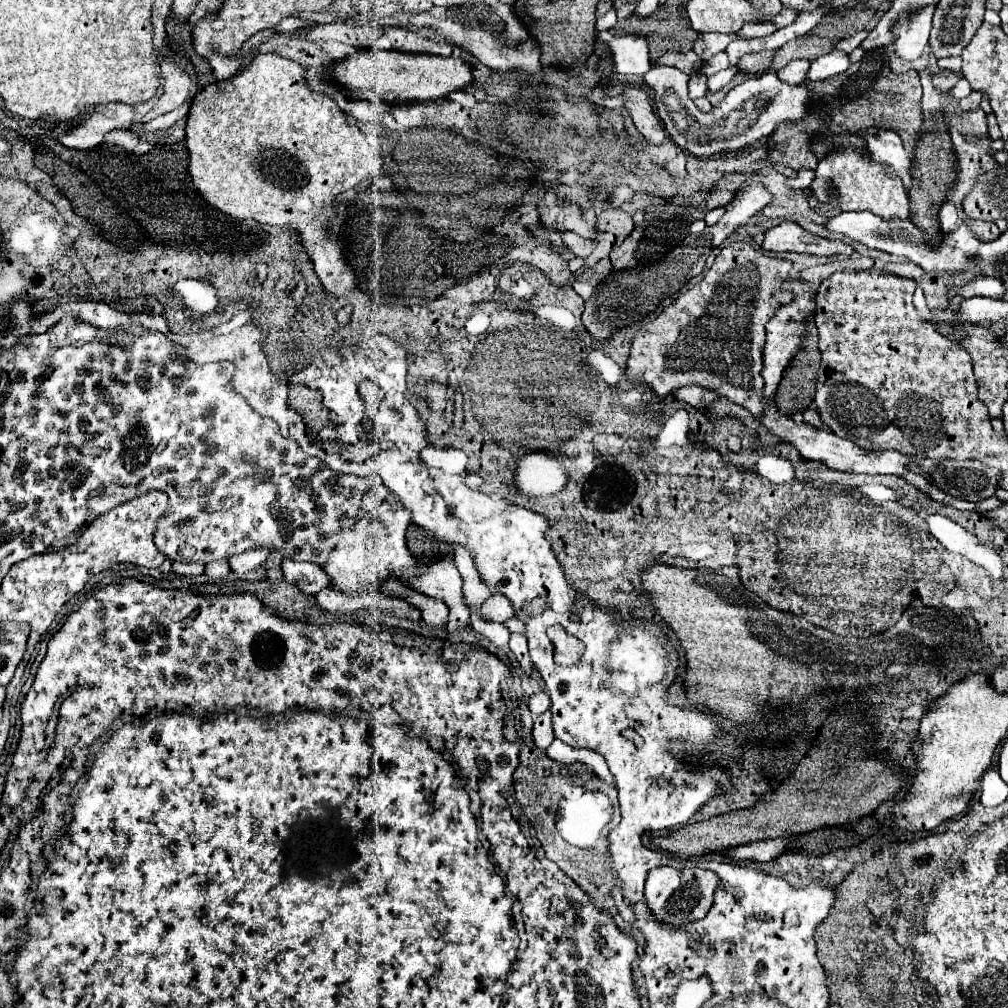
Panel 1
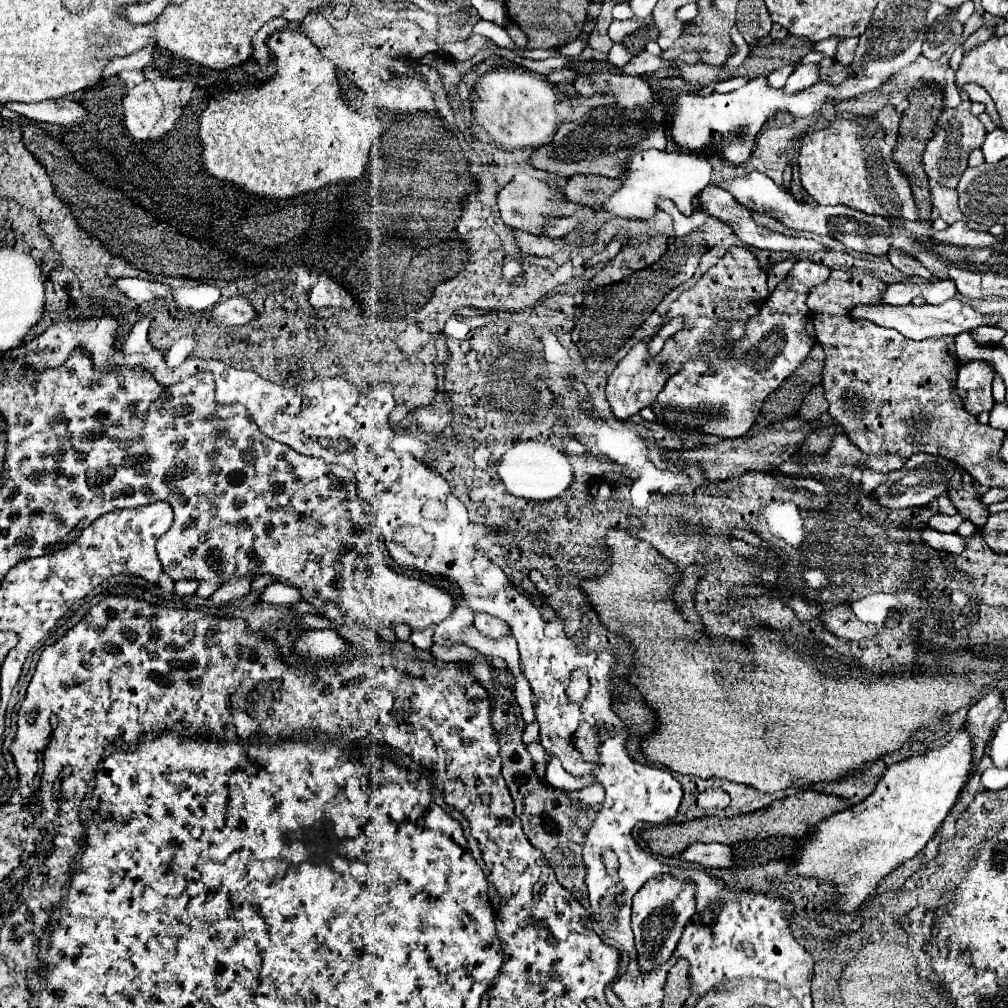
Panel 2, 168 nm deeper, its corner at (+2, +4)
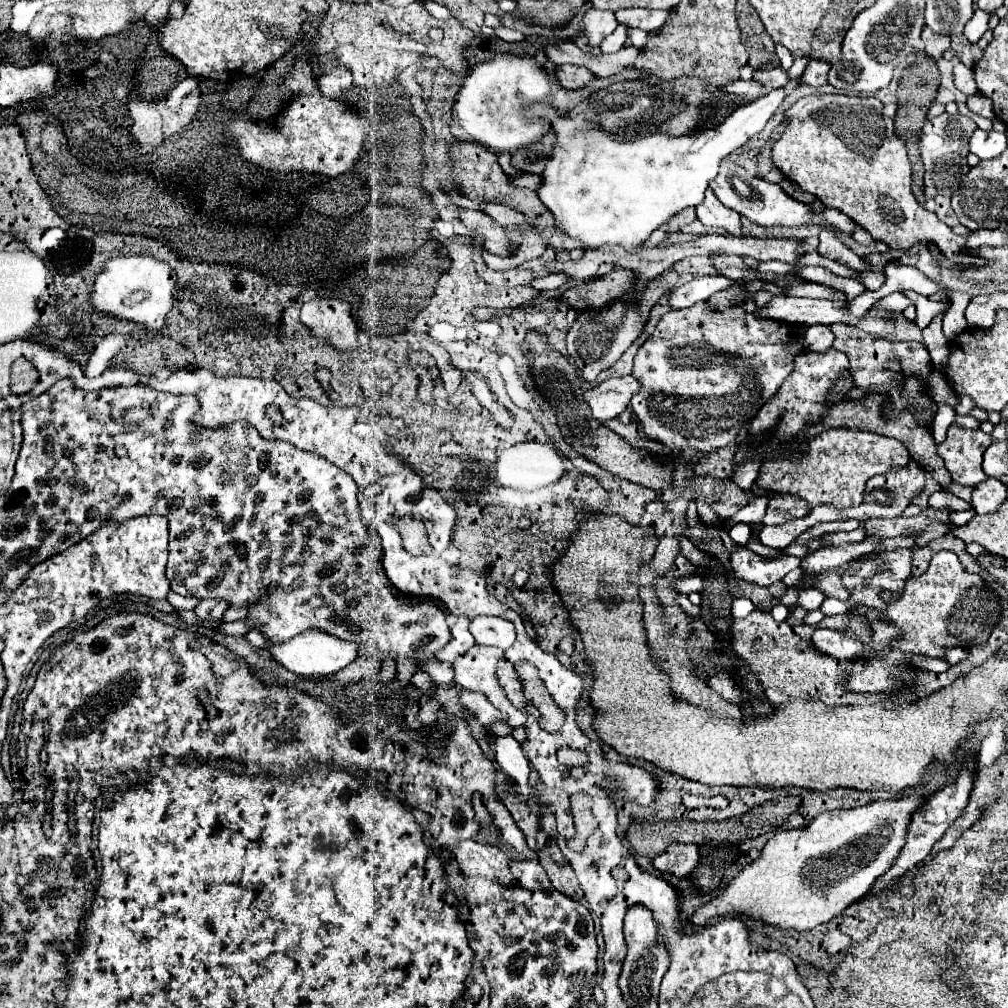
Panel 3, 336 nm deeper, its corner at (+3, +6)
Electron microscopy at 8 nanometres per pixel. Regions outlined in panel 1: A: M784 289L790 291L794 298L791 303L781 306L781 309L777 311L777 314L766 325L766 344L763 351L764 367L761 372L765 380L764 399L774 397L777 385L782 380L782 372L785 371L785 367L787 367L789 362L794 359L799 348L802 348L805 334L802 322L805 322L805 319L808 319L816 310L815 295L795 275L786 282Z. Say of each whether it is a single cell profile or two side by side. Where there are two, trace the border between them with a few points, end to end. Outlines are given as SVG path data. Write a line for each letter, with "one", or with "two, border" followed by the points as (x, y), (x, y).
A: one

